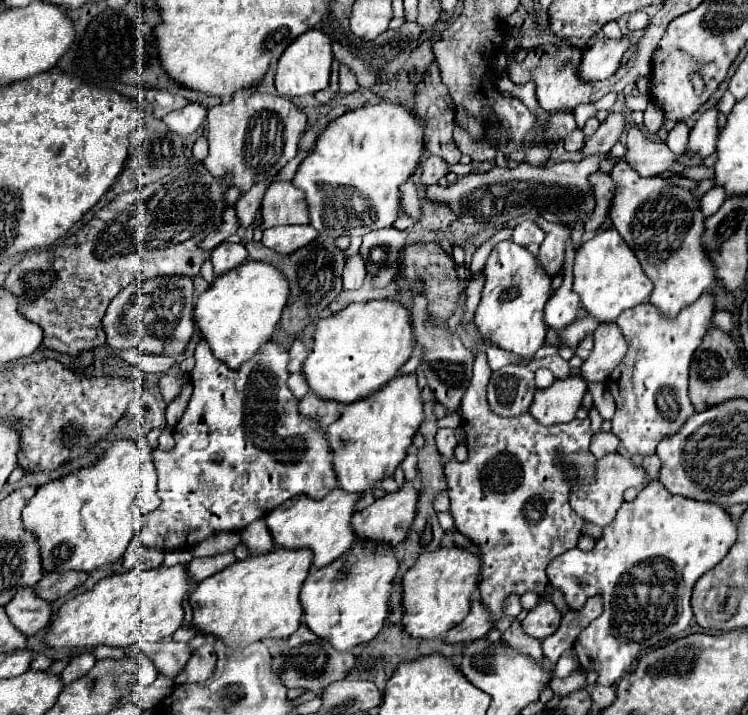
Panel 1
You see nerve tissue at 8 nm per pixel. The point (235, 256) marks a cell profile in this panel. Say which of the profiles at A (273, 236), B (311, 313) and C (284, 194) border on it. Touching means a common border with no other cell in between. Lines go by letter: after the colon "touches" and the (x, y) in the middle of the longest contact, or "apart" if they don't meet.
A: apart
B: touches (246, 251)
C: apart

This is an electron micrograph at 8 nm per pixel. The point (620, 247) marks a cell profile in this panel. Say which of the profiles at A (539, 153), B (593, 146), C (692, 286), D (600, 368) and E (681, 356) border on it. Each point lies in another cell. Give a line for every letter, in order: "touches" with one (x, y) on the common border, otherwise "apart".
A: apart
B: apart
C: touches (636, 259)
D: touches (607, 322)
E: touches (630, 308)

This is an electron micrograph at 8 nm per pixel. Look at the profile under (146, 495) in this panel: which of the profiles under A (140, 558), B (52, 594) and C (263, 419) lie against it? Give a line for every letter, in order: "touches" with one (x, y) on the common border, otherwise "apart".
A: touches (125, 551)
B: touches (68, 571)
C: touches (156, 491)

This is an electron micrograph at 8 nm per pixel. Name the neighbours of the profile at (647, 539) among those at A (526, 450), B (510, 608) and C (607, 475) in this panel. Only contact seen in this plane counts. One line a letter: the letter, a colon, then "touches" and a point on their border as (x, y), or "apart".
A: touches (552, 560)
B: apart
C: touches (615, 514)

